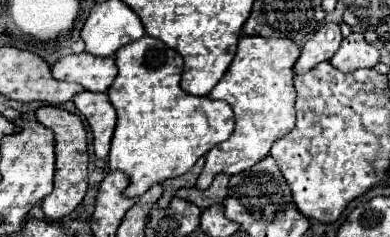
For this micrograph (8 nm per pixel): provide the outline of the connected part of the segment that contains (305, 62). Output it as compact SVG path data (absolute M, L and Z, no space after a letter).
M326 23L304 47L302 55L294 67L294 73L306 73L322 61L330 61L342 43L342 33L338 23Z

